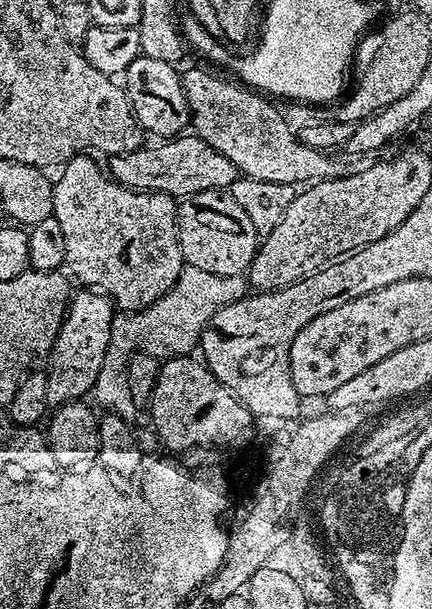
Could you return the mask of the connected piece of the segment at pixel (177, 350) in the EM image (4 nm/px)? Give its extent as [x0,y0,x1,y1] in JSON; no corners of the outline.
[93,264,249,418]

